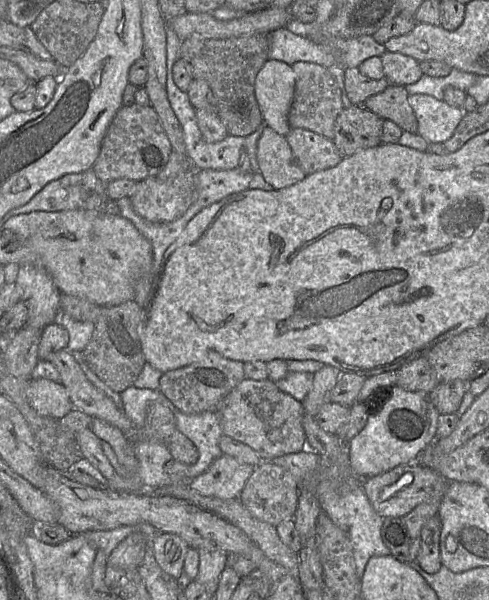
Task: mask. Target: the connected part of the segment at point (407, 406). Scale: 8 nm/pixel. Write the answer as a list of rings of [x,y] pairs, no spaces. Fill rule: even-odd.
[[[397,385],[388,386],[391,387],[376,398],[376,412],[368,417],[364,428],[349,443],[350,466],[360,478],[381,474],[400,464],[417,462],[422,451],[437,438],[440,413],[430,401],[428,392],[411,392]]]

